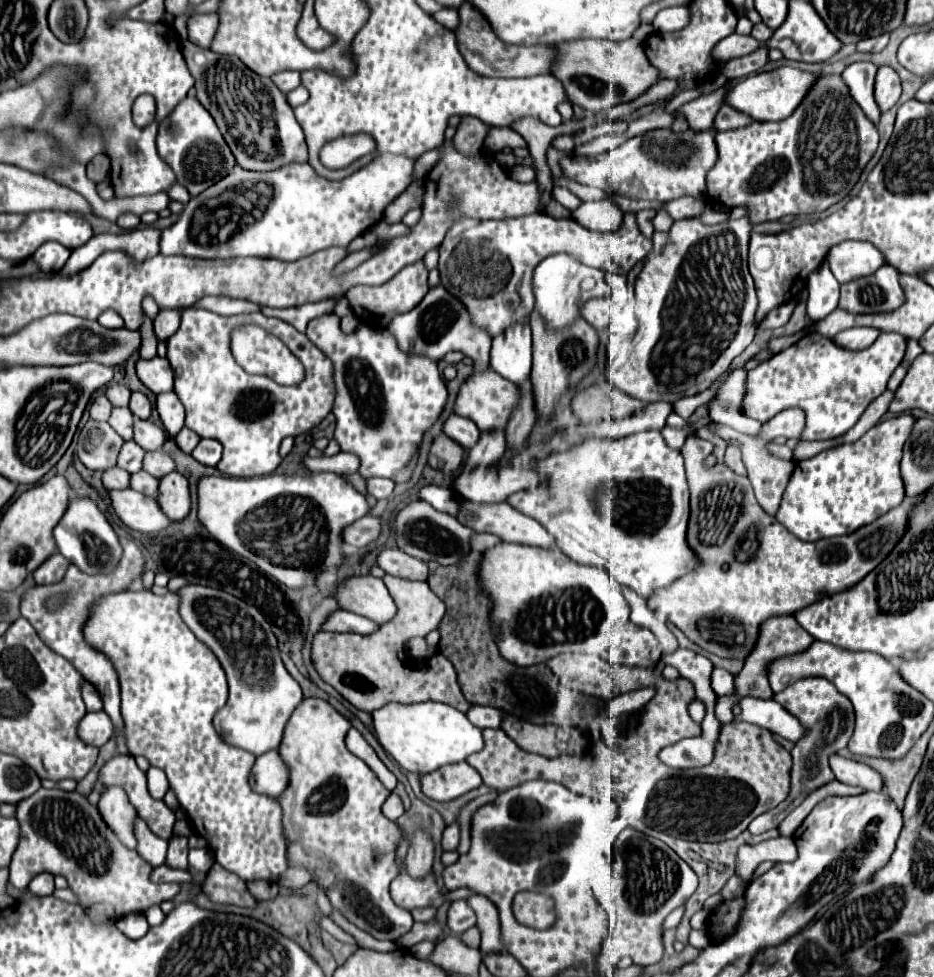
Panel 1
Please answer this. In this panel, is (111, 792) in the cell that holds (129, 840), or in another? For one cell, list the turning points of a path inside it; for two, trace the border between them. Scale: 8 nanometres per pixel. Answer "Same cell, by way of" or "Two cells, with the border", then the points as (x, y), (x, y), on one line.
Same cell, by way of (117, 811)

